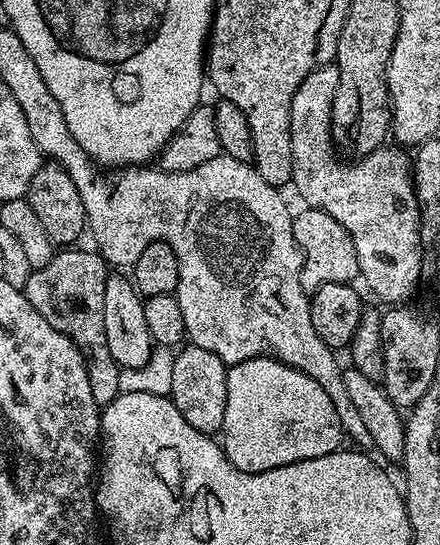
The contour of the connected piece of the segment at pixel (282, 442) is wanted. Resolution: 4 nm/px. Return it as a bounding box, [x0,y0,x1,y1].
[219,355,343,473]

